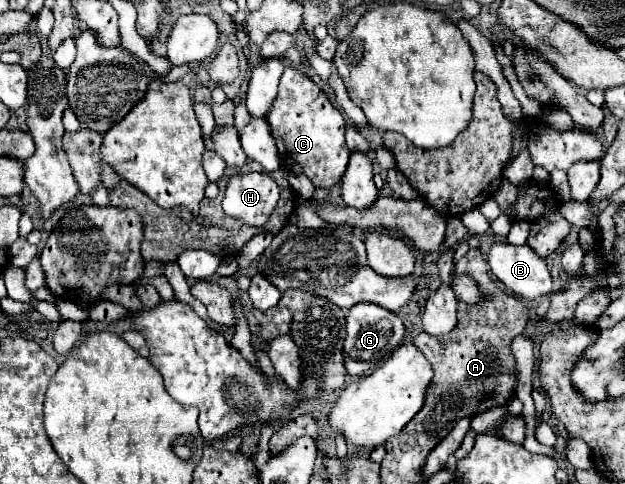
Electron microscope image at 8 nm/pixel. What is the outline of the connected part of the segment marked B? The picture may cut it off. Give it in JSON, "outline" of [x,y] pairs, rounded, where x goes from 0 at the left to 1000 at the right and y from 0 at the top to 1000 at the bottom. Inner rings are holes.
{"outline":[[[789,502],[782,519],[786,564],[824,610],[840,622],[856,622],[878,610],[885,576],[866,531],[846,506],[821,510],[814,502]]]}

